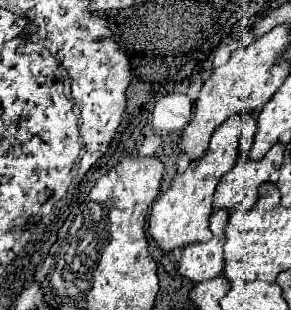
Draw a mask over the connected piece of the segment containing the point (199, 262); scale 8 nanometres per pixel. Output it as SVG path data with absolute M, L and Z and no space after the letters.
M227 210L211 214L211 232L213 238L207 244L189 244L183 248L179 262L179 274L189 278L193 284L211 280L223 274L223 244L225 244L225 224L229 220Z

